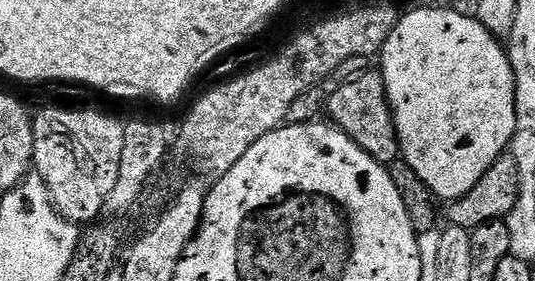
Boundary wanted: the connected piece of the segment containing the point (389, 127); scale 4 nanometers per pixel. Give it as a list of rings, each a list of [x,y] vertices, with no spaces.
[[[382,72],[359,73],[352,81],[345,83],[345,87],[333,91],[333,95],[327,100],[325,113],[330,124],[349,135],[349,139],[353,139],[353,143],[357,143],[357,147],[361,147],[361,151],[365,151],[377,163],[389,166],[401,157],[395,116],[387,98]]]

